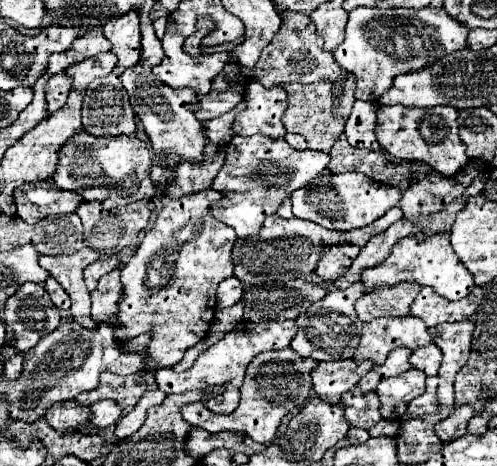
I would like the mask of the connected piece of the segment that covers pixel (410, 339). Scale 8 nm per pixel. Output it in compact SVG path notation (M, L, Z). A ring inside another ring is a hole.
M414 316L376 318L362 328L362 340L354 352L354 362L372 360L382 364L390 350L404 346L410 350L430 344L428 328Z

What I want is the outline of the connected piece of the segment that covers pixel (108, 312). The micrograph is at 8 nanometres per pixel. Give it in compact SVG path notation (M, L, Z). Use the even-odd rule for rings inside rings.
M112 270L110 274L98 280L98 288L92 292L92 318L114 324L118 298L122 296L120 270Z

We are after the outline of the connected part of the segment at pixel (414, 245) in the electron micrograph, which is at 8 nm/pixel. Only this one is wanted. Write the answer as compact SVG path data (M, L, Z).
M450 232L426 236L424 242L418 242L414 236L402 238L398 244L394 244L392 254L382 264L362 272L362 282L366 286L366 292L372 292L376 284L394 286L400 282L416 282L420 286L432 286L440 296L448 300L466 298L476 286L470 272L466 272L466 266L458 260L458 256L454 256L454 250L450 248Z

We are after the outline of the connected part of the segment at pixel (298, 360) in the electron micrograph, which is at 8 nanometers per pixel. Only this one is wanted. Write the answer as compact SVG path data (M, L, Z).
M290 346L282 350L272 350L272 352L262 352L254 356L246 370L244 384L240 388L240 404L230 416L220 416L210 412L202 402L196 404L186 404L182 406L180 414L182 418L192 424L200 426L208 432L222 432L222 430L234 430L234 432L244 432L250 436L254 442L270 442L276 438L276 430L280 426L280 420L296 406L304 406L310 400L310 390L312 390L312 380L310 372L318 366L316 360L312 358L302 358L298 352L294 352Z

